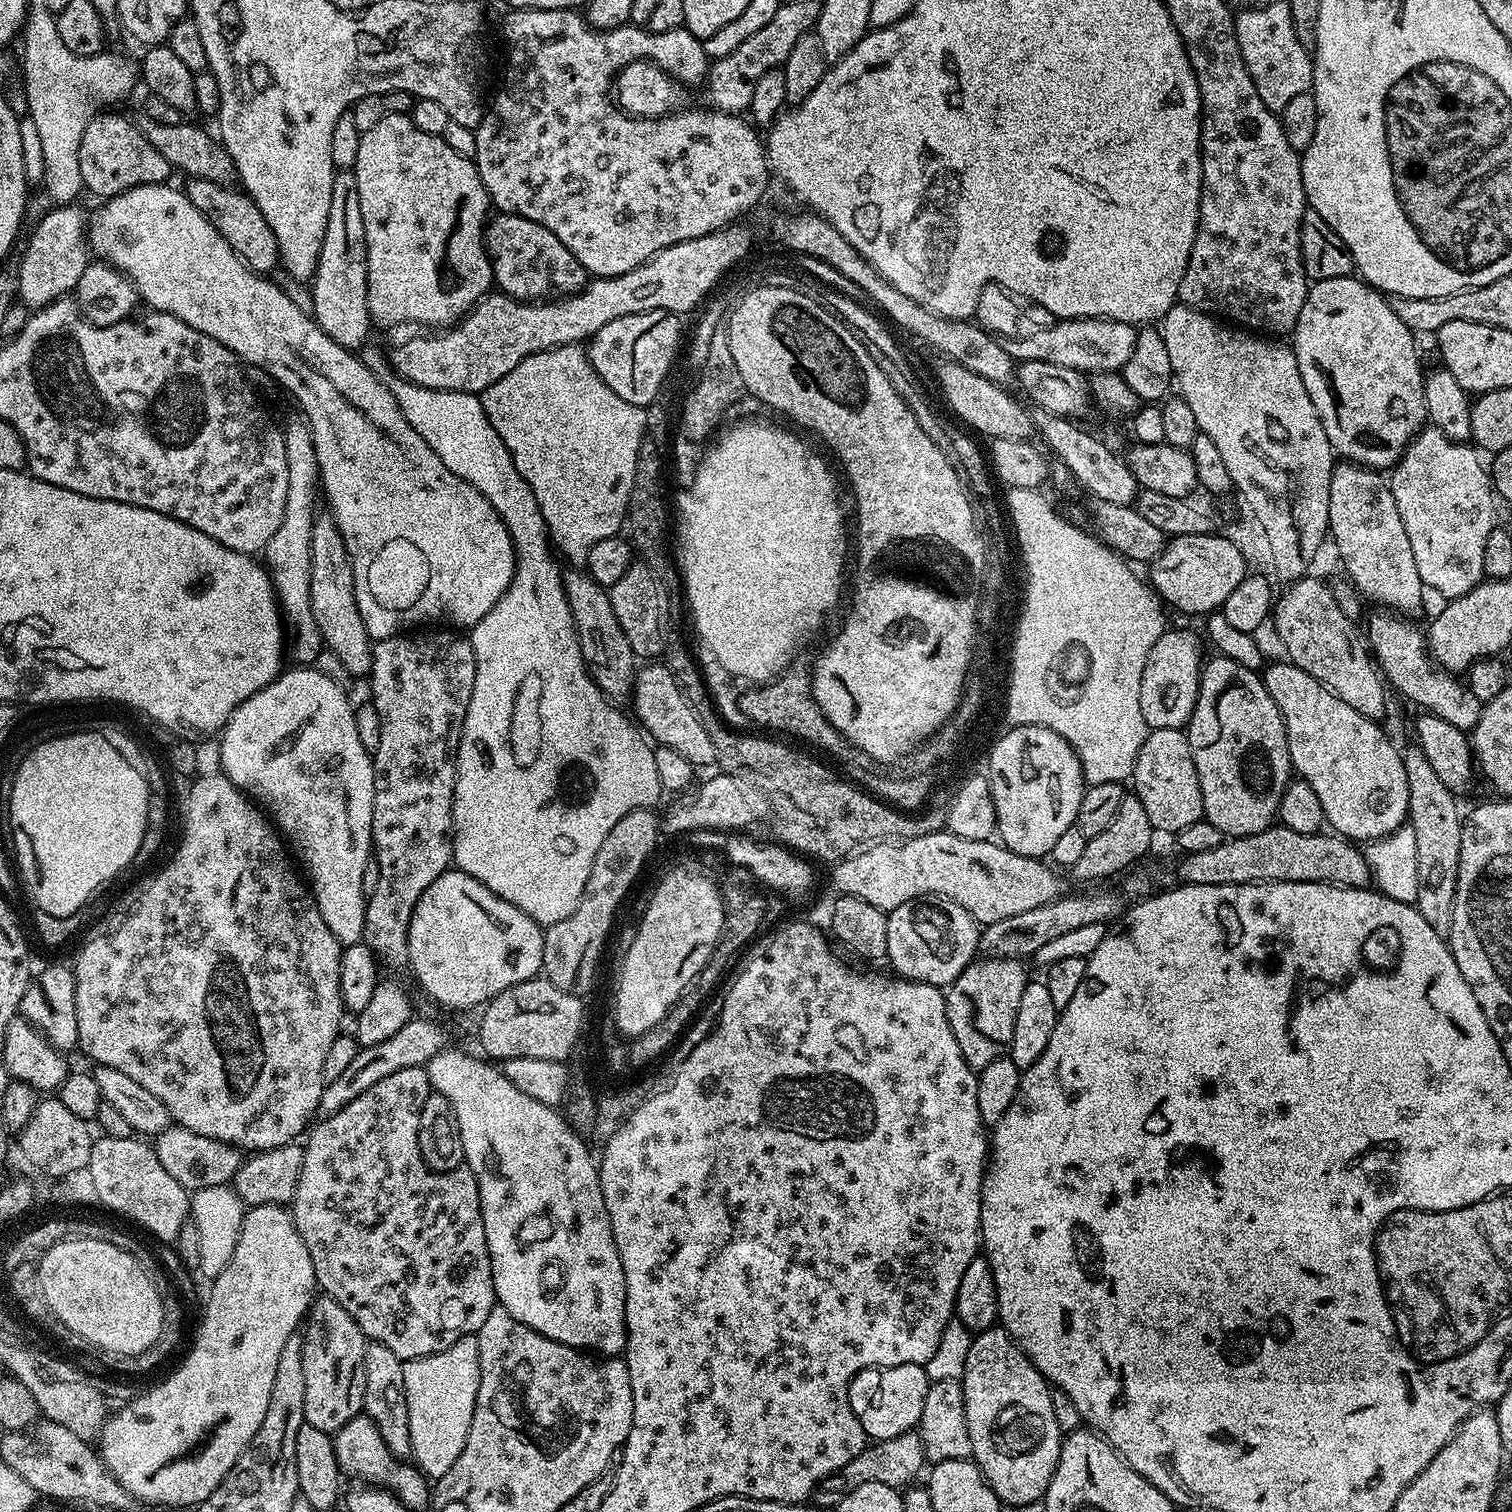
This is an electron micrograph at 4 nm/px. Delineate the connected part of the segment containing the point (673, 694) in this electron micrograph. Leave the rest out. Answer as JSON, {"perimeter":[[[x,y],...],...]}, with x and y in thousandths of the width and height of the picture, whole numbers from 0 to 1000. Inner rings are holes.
{"perimeter":[[[431,438],[429,439],[431,439],[429,442],[424,441],[420,445],[417,456],[417,466],[418,466],[419,470],[421,470],[420,476],[422,477],[423,481],[435,493],[448,496],[448,499],[451,499],[451,501],[454,501],[458,507],[473,506],[472,491],[466,483],[465,478],[460,474],[460,470],[452,461],[448,451],[446,451],[446,446],[443,446],[443,443],[438,438]]]}

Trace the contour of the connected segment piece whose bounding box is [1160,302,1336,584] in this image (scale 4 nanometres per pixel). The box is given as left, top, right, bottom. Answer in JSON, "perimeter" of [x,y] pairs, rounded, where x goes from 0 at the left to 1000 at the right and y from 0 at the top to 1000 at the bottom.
{"perimeter":[[[778,200],[767,212],[768,222],[771,228],[771,233],[774,236],[774,241],[776,249],[777,255],[781,264],[785,266],[787,271],[790,273],[790,276],[792,278],[794,286],[806,296],[806,299],[808,302],[808,306],[810,306],[812,311],[813,312],[813,316],[815,319],[817,325],[820,325],[825,334],[823,335],[831,341],[834,347],[838,353],[841,364],[842,365],[843,382],[848,384],[849,386],[860,384],[867,378],[867,373],[878,353],[879,344],[879,328],[880,328],[880,316],[884,308],[884,302],[877,290],[877,286],[874,283],[874,277],[872,276],[870,271],[866,262],[864,259],[864,255],[862,255],[861,249],[859,247],[858,235],[856,235],[854,230],[851,228],[841,226],[840,224],[837,224],[826,219],[807,214],[804,210],[800,210],[796,206],[791,206],[788,203]]]}

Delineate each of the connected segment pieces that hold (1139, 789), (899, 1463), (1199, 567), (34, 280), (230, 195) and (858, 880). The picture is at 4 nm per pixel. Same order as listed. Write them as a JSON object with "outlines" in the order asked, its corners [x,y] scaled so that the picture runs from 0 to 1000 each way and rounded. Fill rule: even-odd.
{"outlines":[[[[763,481],[753,496],[751,506],[747,514],[750,526],[755,530],[758,539],[765,551],[777,552],[796,542],[795,522],[792,520],[792,509],[787,499],[786,485],[783,481]]],[[[604,946],[599,948],[594,948],[594,951],[575,954],[565,965],[560,967],[560,970],[557,970],[551,976],[548,976],[543,981],[540,982],[539,997],[552,998],[553,995],[557,993],[557,991],[560,991],[560,988],[567,985],[567,983],[571,983],[572,980],[583,980],[583,983],[597,985],[605,979],[603,978],[612,968],[611,957],[608,953],[608,946]]],[[[810,353],[804,354],[774,355],[761,371],[761,388],[773,403],[801,406],[809,403],[811,396],[823,384],[826,375],[821,364]]],[[[37,136],[24,148],[16,168],[12,173],[12,198],[19,205],[29,204],[36,198],[44,196],[54,184],[54,179],[60,174],[57,161],[57,143],[52,136]]],[[[125,118],[123,126],[126,134],[134,139],[135,144],[140,147],[142,152],[149,157],[152,165],[162,175],[166,180],[180,181],[185,175],[185,166],[181,152],[179,152],[179,147],[173,144],[173,139],[158,124],[139,120],[138,119]]],[[[622,549],[597,557],[579,557],[562,565],[551,573],[554,574],[550,577],[550,585],[555,592],[570,594],[587,604],[609,594],[630,595],[650,612],[684,602],[684,599],[692,599],[704,592],[700,576],[690,571],[685,566],[671,565],[658,555],[634,554]]]]}

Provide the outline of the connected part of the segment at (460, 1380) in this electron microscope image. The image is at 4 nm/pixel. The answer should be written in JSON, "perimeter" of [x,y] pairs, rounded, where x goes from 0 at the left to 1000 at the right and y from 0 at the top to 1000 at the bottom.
{"perimeter":[[[306,884],[300,890],[282,898],[267,900],[269,933],[271,933],[272,965],[278,974],[281,971],[298,972],[308,956],[313,930],[316,925],[317,904],[314,884]]]}

